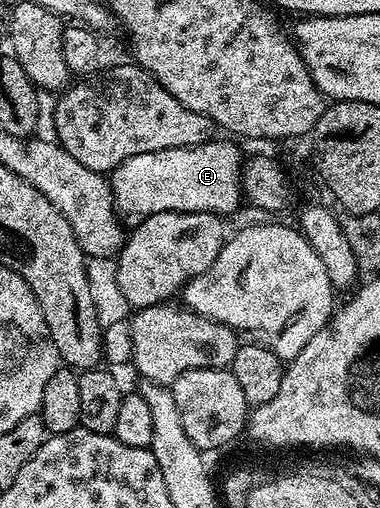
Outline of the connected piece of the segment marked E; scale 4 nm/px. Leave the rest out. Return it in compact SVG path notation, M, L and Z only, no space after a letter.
M210 139L202 145L192 145L190 149L164 149L154 153L135 155L127 159L122 165L117 166L111 173L111 186L114 206L122 214L134 213L134 218L144 219L152 213L215 213L226 215L237 209L237 204L242 204L241 171L243 156L241 149L233 139L217 141Z

